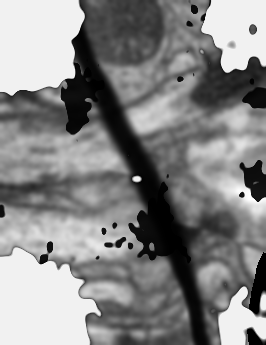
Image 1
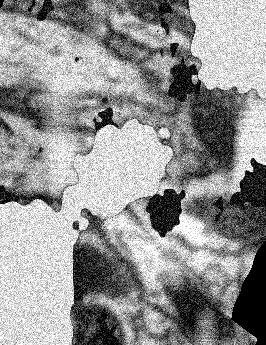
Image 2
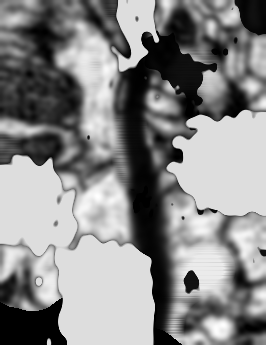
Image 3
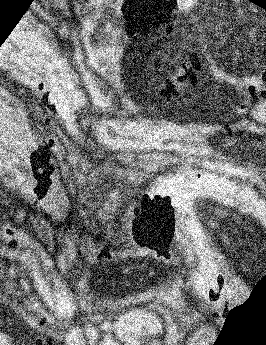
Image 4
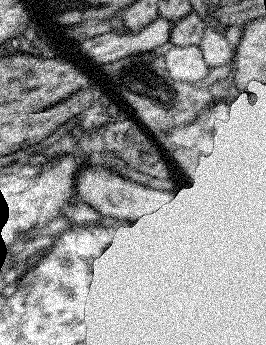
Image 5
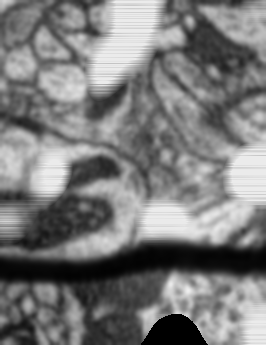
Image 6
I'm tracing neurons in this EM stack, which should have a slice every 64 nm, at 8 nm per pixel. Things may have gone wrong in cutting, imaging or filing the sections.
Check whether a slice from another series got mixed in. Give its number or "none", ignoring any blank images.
3

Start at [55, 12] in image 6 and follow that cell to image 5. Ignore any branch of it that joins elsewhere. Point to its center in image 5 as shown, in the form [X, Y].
[173, 5]

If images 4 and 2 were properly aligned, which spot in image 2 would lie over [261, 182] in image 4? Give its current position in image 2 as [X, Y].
[190, 260]

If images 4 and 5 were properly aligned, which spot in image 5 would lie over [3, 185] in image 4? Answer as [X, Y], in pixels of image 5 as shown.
[15, 56]

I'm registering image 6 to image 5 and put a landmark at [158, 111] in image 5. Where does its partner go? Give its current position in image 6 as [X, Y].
[99, 132]

